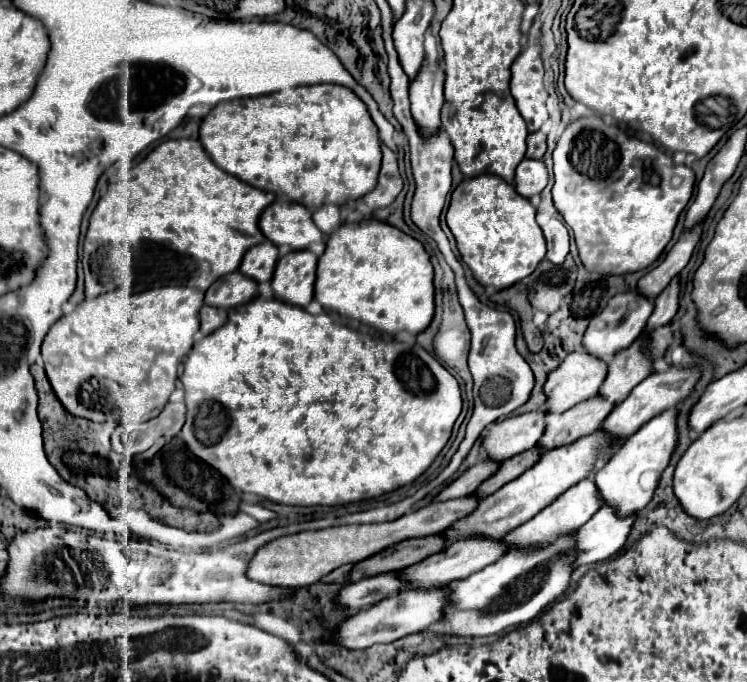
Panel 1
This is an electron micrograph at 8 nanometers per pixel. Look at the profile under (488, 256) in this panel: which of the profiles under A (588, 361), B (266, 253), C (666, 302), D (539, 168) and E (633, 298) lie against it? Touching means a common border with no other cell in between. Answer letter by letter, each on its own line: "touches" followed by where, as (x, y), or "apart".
A: apart
B: apart
C: apart
D: touches (518, 192)
E: apart

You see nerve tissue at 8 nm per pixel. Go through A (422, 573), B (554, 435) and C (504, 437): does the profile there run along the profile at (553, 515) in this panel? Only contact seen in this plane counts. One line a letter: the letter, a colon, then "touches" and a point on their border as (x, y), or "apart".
A: touches (510, 541)
B: apart
C: apart

